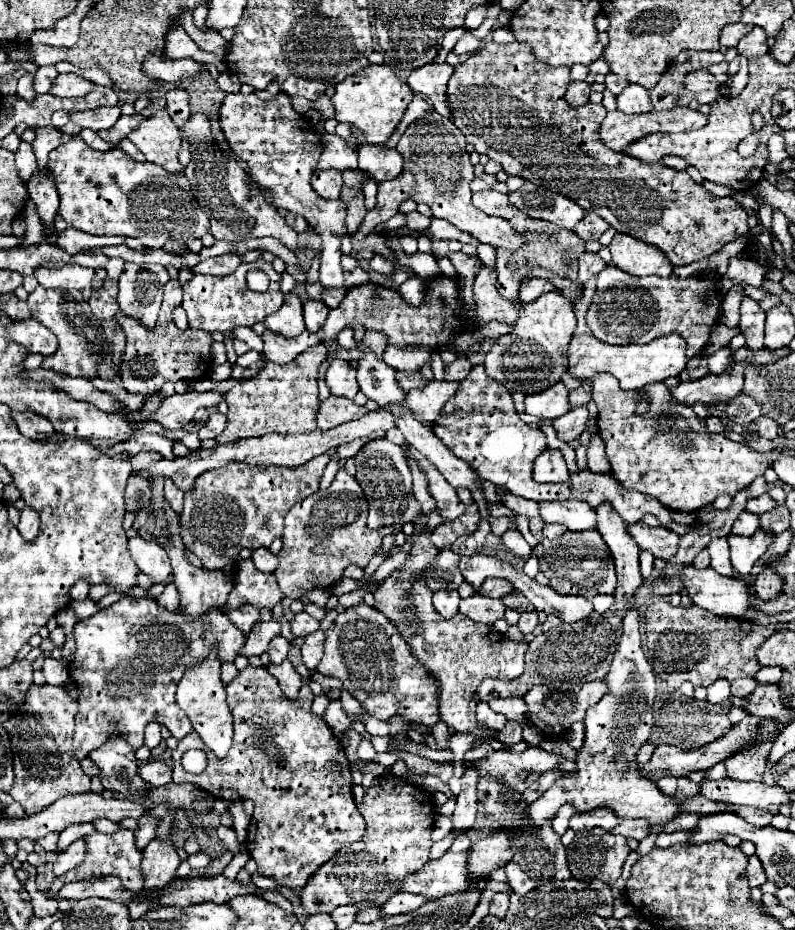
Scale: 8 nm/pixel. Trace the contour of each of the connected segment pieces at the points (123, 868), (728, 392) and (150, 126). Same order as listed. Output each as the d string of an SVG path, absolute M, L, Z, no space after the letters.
M121 829L113 834L105 834L99 831L93 831L93 833L86 836L86 845L89 854L85 861L78 865L73 871L67 871L65 875L57 877L49 891L51 893L57 893L59 887L63 887L65 883L71 883L71 881L85 881L87 877L97 877L97 875L115 875L123 881L123 885L127 885L127 889L131 893L139 893L143 889L143 877L141 877L141 869L139 869L139 863L143 859L143 853L139 853L135 849L135 834L128 829Z
M735 363L735 369L731 375L707 375L699 381L691 381L691 383L679 383L675 387L669 387L671 399L675 403L693 407L695 403L729 403L735 395L741 393L743 389L743 371L745 371L745 363Z
M159 109L153 117L145 119L127 135L127 139L147 157L149 163L161 165L171 173L183 171L183 165L177 161L181 133L165 109Z

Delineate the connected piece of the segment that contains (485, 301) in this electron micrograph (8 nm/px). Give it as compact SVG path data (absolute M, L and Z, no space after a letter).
M483 267L475 279L475 303L477 303L477 317L471 321L473 327L483 327L489 321L501 321L507 325L515 325L519 315L519 303L503 301L495 285L497 275Z

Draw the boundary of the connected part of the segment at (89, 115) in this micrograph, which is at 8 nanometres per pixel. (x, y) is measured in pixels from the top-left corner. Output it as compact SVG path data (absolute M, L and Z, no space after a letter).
M99 107L99 109L91 109L91 111L71 111L69 119L81 127L99 131L99 129L111 129L117 119L121 117L121 109L115 107Z

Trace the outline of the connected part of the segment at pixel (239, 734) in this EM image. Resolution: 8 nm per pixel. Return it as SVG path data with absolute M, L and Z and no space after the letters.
M249 665L225 685L225 691L235 719L229 755L207 763L205 773L191 775L181 767L181 757L189 749L175 749L173 781L193 783L215 799L251 799L255 813L247 833L247 851L257 861L257 871L281 885L303 887L341 847L359 841L367 827L353 801L351 765L333 731L311 713L309 685L301 687L297 701L291 701L283 697L275 677Z

